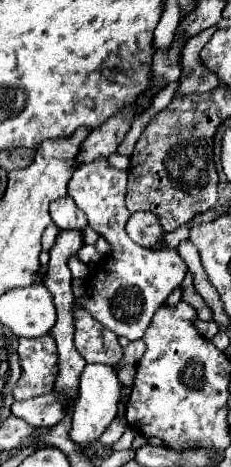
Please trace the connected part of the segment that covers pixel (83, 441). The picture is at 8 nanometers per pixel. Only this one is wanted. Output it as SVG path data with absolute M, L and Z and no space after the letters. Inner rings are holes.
M99 363L85 365L81 373L79 395L75 401L73 425L71 425L69 437L79 445L89 445L91 441L97 441L99 435L105 431L105 427L117 417L119 401L121 401L121 383L117 379L117 371L111 365L99 365Z

